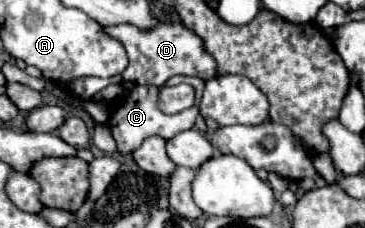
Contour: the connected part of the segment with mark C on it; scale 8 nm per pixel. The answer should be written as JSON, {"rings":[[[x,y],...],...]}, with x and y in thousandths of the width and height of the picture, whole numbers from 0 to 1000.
{"rings":[[[477,333],[455,360],[455,377],[482,377],[482,368],[521,368],[537,395],[537,439],[532,465],[488,491],[488,500],[449,500],[438,491],[427,439],[433,439],[433,386],[427,377],[384,377],[373,368],[340,430],[329,456],[318,456],[301,491],[301,518],[290,535],[290,553],[307,579],[307,605],[323,632],[323,667],[329,675],[362,675],[378,640],[389,640],[389,605],[411,605],[411,596],[444,596],[455,614],[477,605],[477,588],[493,588],[499,570],[521,570],[532,553],[532,518],[542,509],[542,465],[548,465],[548,430],[553,430],[553,395],[559,395],[559,351],[553,342],[526,342],[526,333]]]}

